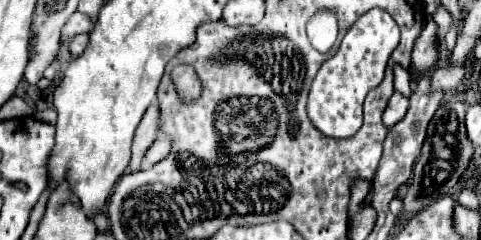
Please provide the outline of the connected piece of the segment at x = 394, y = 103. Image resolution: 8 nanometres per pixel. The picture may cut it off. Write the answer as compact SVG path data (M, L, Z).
M395 92L395 94L391 96L391 100L389 100L389 104L387 104L385 114L383 114L383 124L385 124L385 126L397 124L397 122L405 116L407 108L409 108L409 100L407 100L401 92Z

